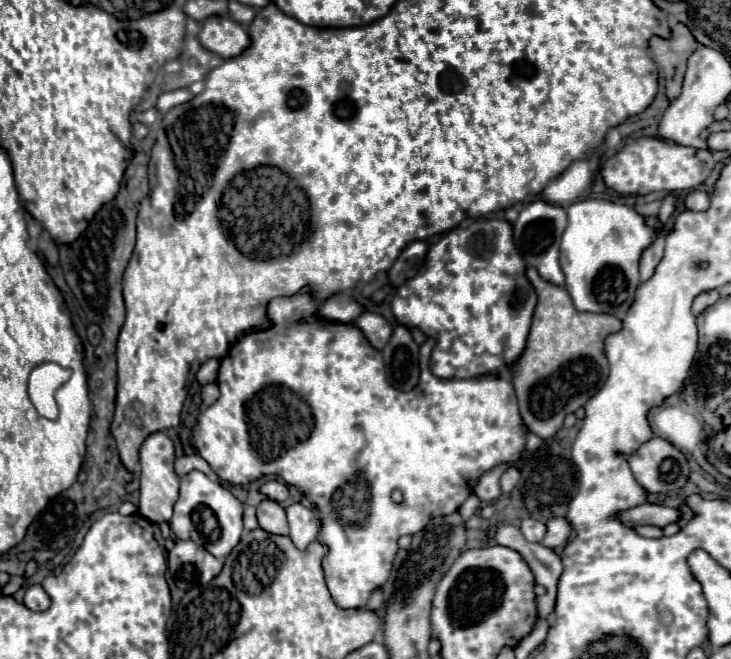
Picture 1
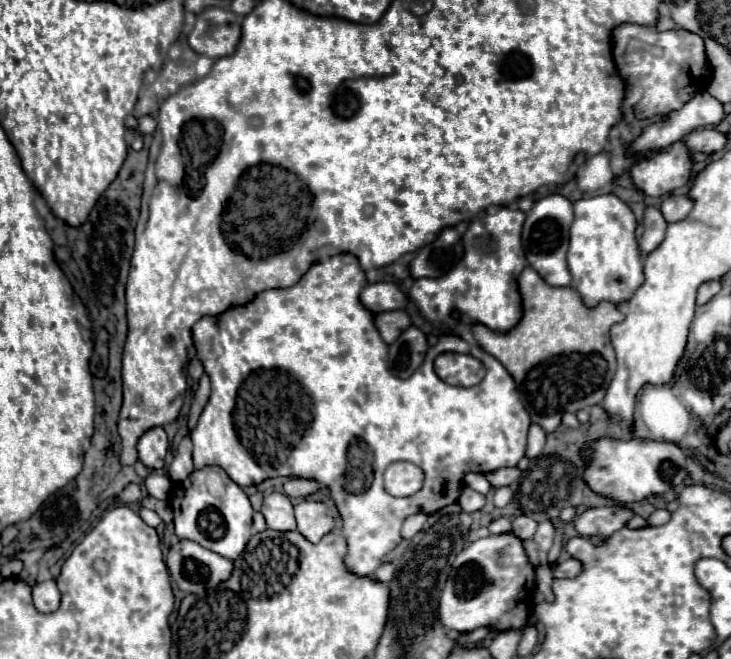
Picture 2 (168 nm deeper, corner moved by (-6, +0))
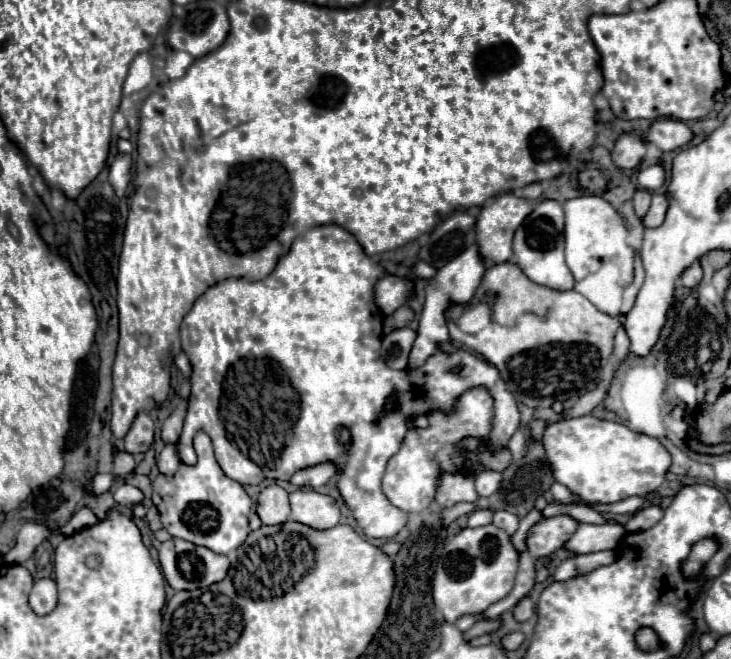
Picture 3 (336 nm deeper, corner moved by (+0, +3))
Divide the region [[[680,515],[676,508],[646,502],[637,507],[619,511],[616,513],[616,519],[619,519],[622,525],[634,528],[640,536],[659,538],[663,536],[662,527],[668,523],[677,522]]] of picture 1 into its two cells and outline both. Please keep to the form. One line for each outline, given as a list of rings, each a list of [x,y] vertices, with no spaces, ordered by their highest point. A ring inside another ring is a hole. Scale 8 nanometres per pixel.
[[[646,502],[642,505],[637,505],[637,507],[630,507],[629,509],[619,511],[616,513],[616,519],[619,519],[622,525],[630,528],[646,524],[662,528],[668,523],[677,522],[680,515],[676,508]]]
[[[639,525],[634,528],[634,531],[638,535],[647,537],[647,538],[659,538],[663,536],[663,530],[661,527],[656,527],[655,525]]]

